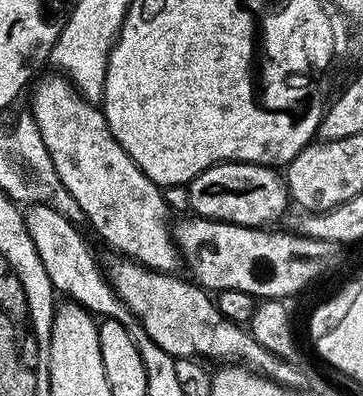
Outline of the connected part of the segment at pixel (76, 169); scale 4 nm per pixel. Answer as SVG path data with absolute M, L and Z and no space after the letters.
M55 74L56 76L48 76L45 80L37 79L32 92L32 107L30 107L30 113L33 119L36 120L39 130L41 130L42 141L44 141L46 150L49 151L50 158L53 159L54 170L57 171L57 176L60 179L62 187L67 190L70 195L73 196L75 202L78 202L78 206L83 212L83 219L92 223L92 228L105 240L106 243L112 247L117 248L121 257L129 260L136 260L140 264L144 264L147 268L153 268L155 272L170 272L175 273L177 271L176 263L181 263L182 257L176 247L176 241L174 239L173 229L170 227L170 220L168 224L168 215L170 215L170 209L165 193L162 191L160 185L156 184L152 179L147 176L136 165L134 158L130 158L130 154L126 154L126 150L122 150L122 146L114 138L114 134L110 130L110 126L106 122L103 111L99 107L96 108L88 100L83 100L81 89L77 88L67 76L63 74Z

